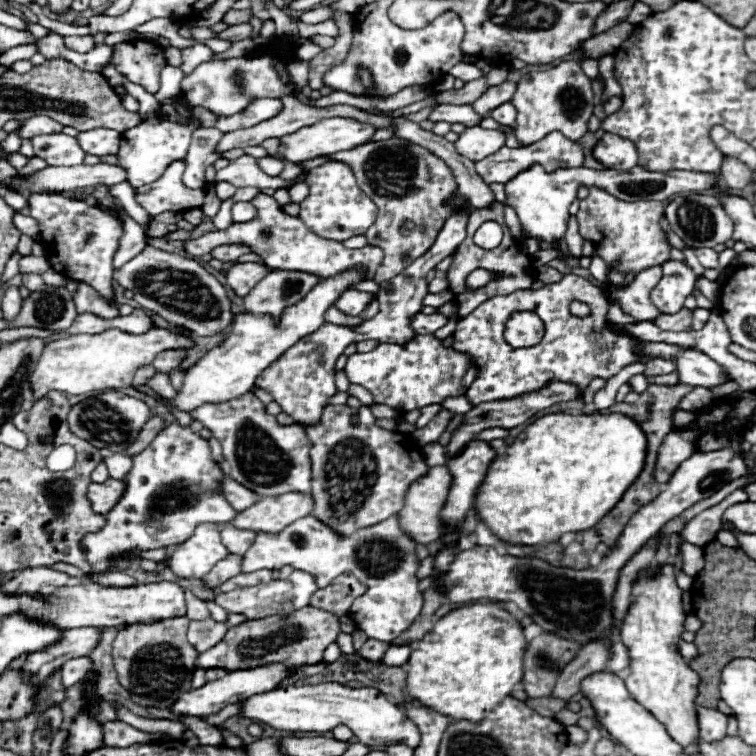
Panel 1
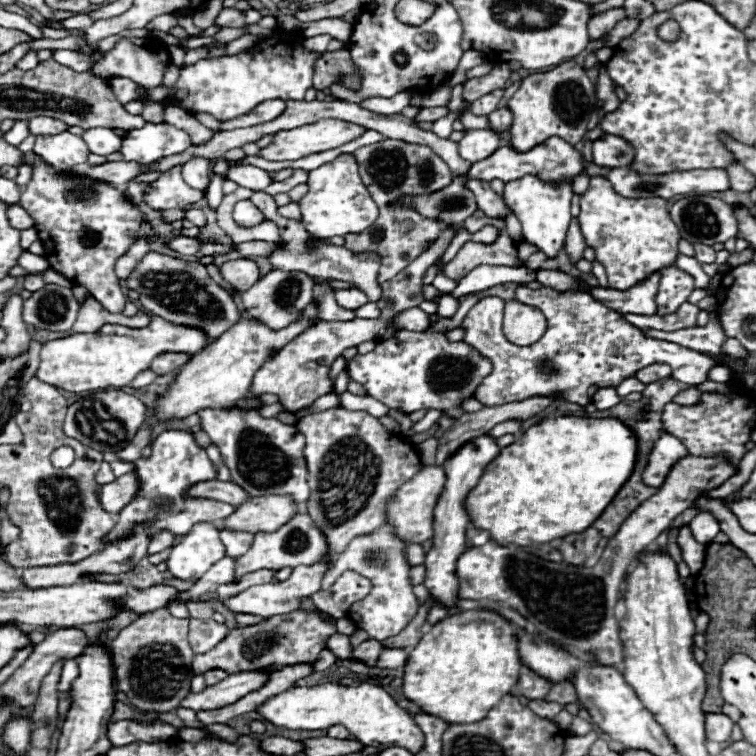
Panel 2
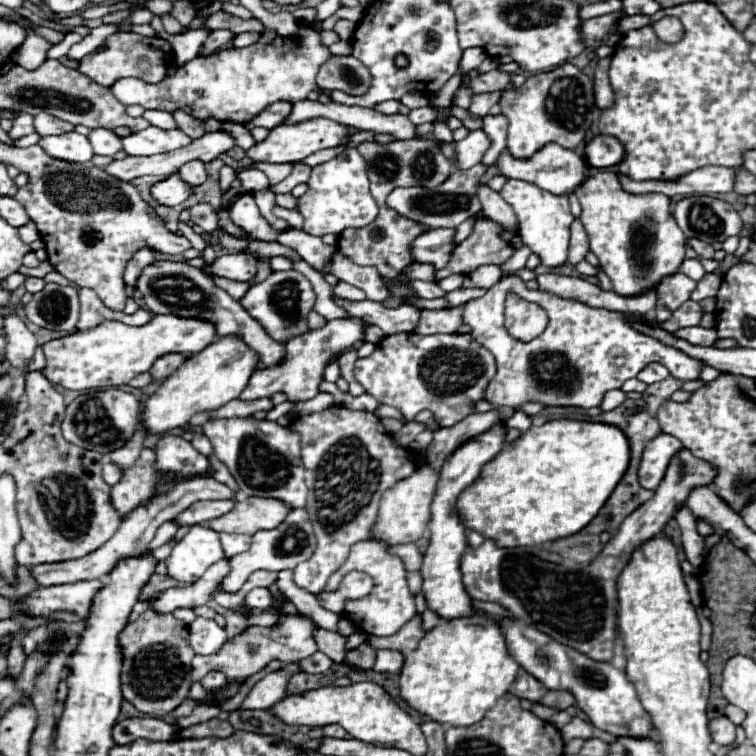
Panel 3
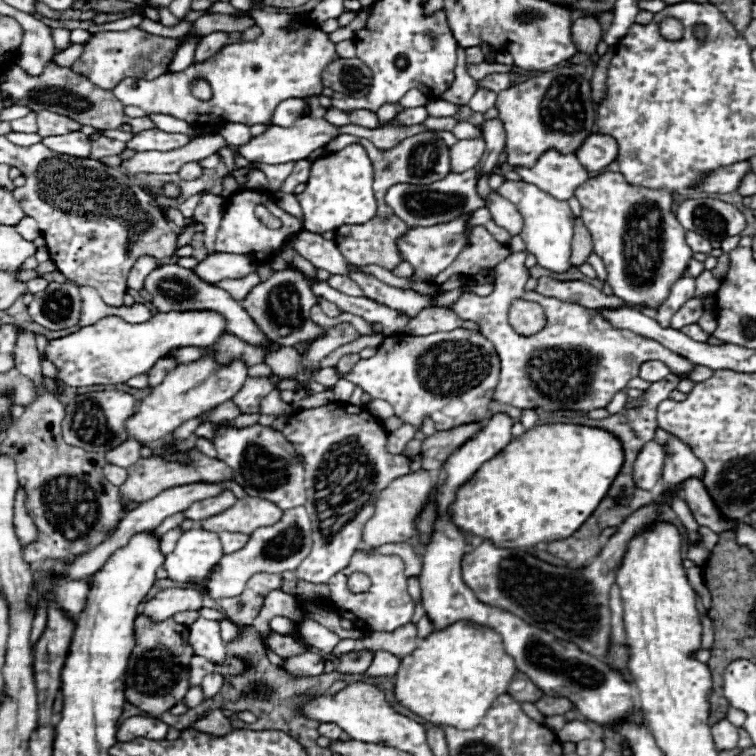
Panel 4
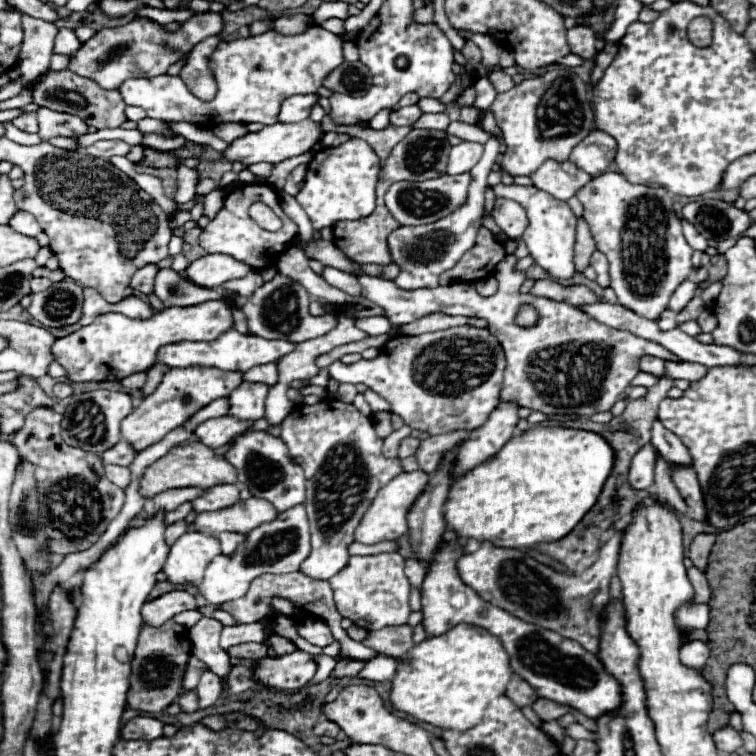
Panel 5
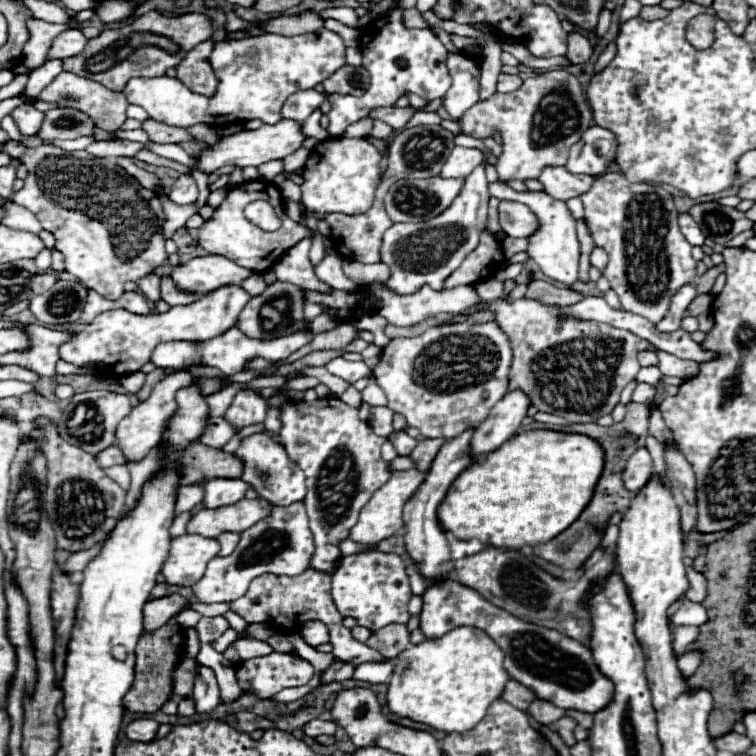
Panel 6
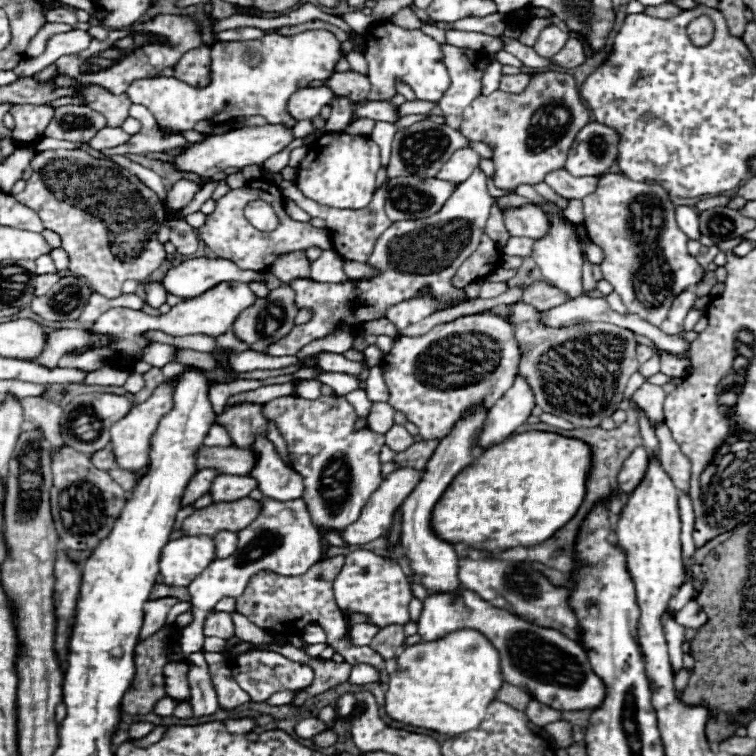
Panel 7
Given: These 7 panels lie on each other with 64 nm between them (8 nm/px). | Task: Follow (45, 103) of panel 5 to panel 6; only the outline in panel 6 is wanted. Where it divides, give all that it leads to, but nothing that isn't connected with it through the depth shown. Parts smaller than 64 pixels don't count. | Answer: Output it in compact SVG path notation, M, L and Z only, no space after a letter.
M60 72L40 94L38 100L42 102L56 102L60 108L78 108L80 112L88 112L88 116L98 124L102 130L116 130L126 120L126 96L122 92L110 92L102 84L94 80L86 80L82 76L74 76L70 72Z

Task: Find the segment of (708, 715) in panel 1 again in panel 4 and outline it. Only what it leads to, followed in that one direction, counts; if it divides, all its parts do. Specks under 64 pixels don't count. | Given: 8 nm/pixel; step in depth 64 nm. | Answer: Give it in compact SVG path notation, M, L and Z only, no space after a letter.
M720 720L718 724L714 724L712 736L714 736L716 748L720 748L720 750L732 750L738 744L738 728L734 724L730 724L728 720Z

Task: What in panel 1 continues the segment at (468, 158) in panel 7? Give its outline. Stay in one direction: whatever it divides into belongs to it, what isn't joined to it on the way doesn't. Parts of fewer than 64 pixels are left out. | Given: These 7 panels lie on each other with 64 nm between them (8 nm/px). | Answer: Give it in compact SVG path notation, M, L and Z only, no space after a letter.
M466 128L460 132L456 142L456 150L472 162L478 162L494 152L498 152L506 142L506 132L502 130L486 130L486 128Z

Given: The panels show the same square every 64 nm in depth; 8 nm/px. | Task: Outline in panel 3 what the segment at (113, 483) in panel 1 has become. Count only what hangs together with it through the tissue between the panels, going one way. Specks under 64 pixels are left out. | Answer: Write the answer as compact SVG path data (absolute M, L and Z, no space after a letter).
M144 448L140 458L138 458L138 462L134 466L126 468L124 474L122 474L122 480L110 488L110 502L120 512L120 516L130 512L140 500L148 500L150 498L150 494L154 490L154 480L156 480L156 470L152 468L152 464L154 464L154 450Z

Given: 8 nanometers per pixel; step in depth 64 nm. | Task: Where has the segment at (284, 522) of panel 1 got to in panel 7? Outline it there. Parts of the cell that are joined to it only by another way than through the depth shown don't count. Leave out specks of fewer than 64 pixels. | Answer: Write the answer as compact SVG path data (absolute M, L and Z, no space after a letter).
M252 498L210 504L208 508L196 510L182 524L182 532L186 536L214 536L220 530L240 532L258 518L260 510L262 510L262 500L252 500Z

